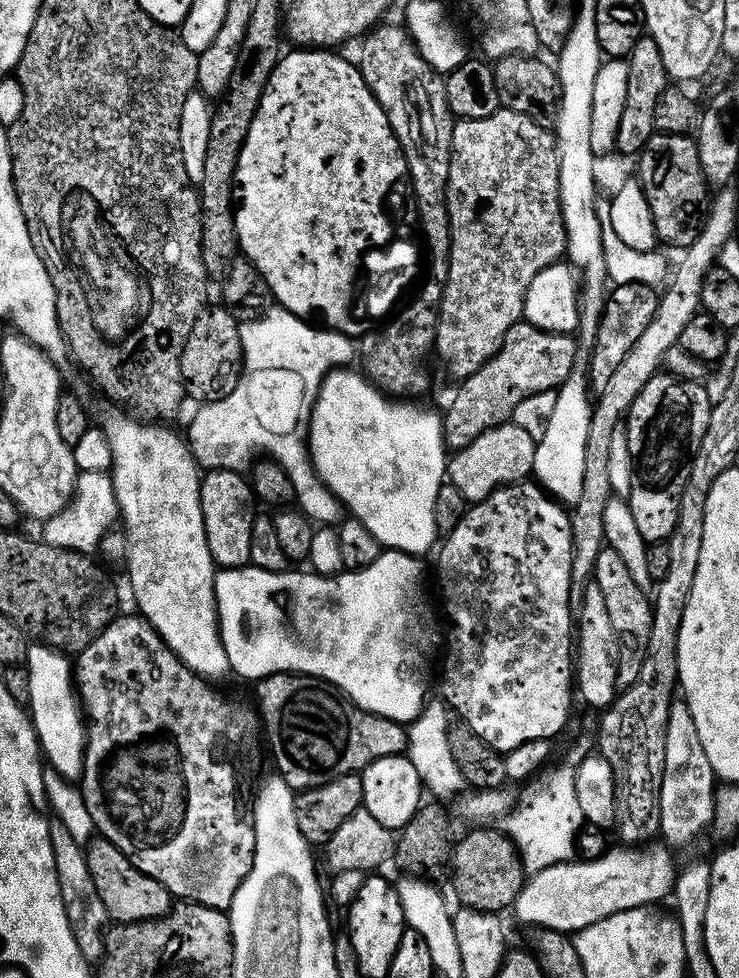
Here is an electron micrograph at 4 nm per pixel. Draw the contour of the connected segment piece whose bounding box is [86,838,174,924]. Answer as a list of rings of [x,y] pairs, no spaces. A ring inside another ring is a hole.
[[[92,838],[86,844],[86,857],[90,878],[96,890],[96,896],[102,900],[107,915],[113,921],[129,924],[139,920],[157,920],[165,916],[173,907],[172,893],[158,883],[154,878],[142,874],[130,863],[128,856],[122,854],[108,840]]]

